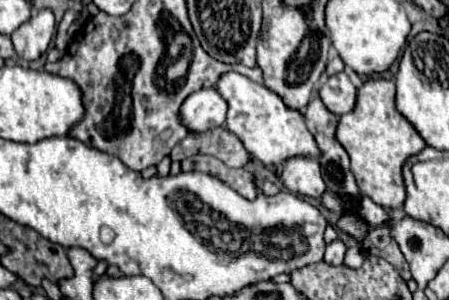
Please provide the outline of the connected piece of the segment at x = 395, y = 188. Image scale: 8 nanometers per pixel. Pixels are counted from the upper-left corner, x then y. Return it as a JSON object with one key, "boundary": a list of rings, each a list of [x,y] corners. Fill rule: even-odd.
{"boundary":[[[369,78],[357,94],[353,112],[343,114],[337,126],[337,140],[351,158],[351,172],[361,194],[369,196],[385,210],[399,210],[407,198],[403,184],[403,164],[411,154],[417,154],[427,144],[413,128],[413,124],[395,108],[395,82]]]}

